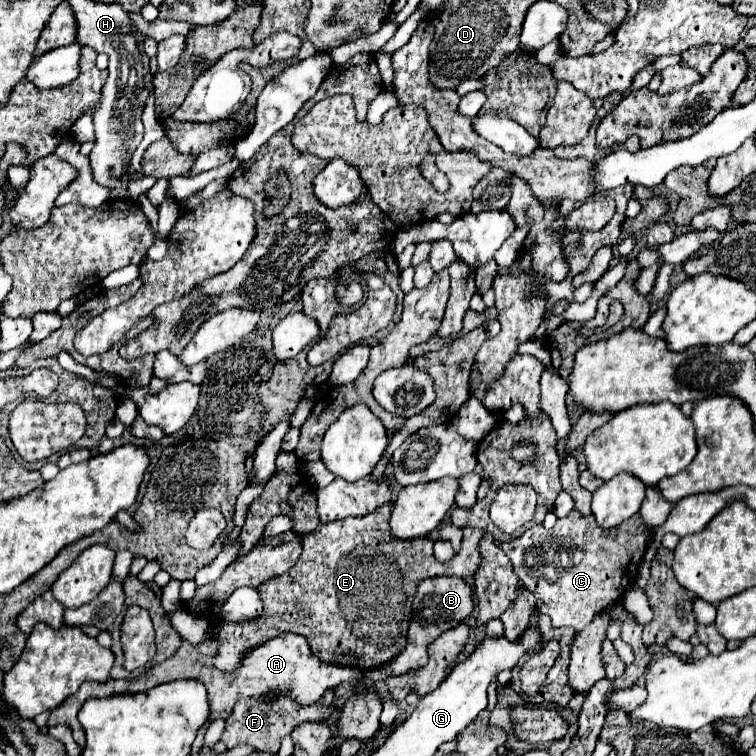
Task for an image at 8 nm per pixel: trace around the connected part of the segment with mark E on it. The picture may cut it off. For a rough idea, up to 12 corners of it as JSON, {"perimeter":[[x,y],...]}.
{"perimeter":[[390,506],[320,524],[224,622],[214,666],[282,632],[322,662],[372,670],[406,646],[420,580],[474,576],[482,530],[434,558]]}

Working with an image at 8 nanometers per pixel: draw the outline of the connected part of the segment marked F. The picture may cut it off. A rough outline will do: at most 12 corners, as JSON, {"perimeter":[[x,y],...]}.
{"perimeter":[[334,694],[312,706],[240,700],[226,720],[228,748],[252,744],[274,754],[306,722],[336,714]]}

